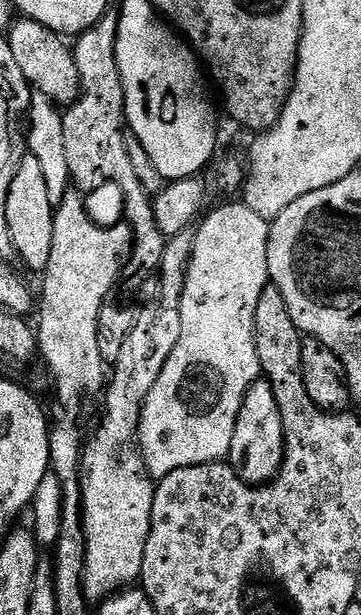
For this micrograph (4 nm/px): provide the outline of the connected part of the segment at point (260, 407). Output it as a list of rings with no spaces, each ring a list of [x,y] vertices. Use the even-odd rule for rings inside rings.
[[[259,380],[251,384],[251,388],[247,388],[247,396],[243,396],[243,404],[235,420],[235,436],[231,436],[227,461],[244,482],[251,486],[264,486],[277,477],[284,458],[285,437],[279,403],[275,400],[273,385],[267,380]]]

